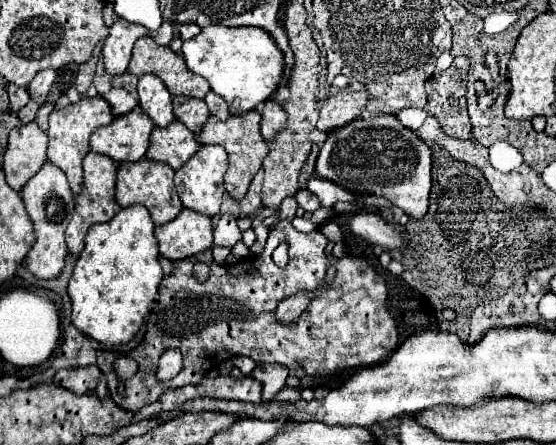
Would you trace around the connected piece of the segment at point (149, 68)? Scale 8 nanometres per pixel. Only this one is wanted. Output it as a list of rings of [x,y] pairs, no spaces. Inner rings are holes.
[[[148,35],[136,41],[127,71],[136,77],[146,73],[158,75],[172,95],[188,95],[202,99],[210,91],[208,81],[192,73],[180,53],[174,53],[172,49],[154,43],[154,39]]]

